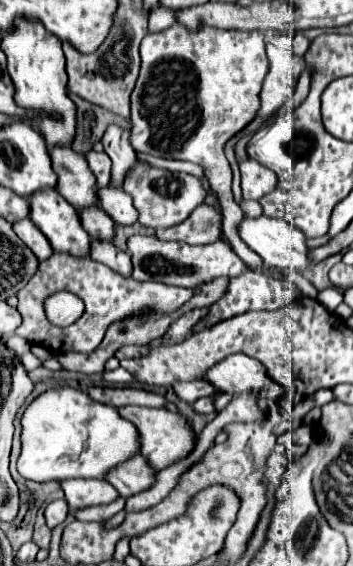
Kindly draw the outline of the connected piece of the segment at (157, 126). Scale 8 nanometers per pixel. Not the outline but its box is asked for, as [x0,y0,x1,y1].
[130,26,268,271]

